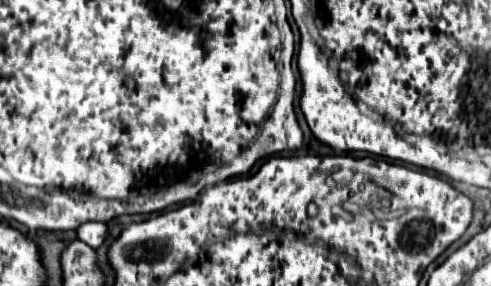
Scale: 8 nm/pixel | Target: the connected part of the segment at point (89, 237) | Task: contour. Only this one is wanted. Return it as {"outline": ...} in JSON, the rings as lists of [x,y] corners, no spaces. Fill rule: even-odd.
{"outline":[[[86,222],[78,228],[78,238],[92,248],[100,248],[108,236],[108,226],[104,222]]]}

